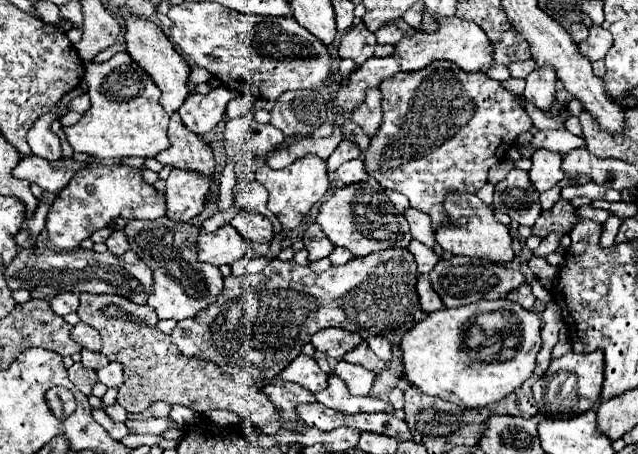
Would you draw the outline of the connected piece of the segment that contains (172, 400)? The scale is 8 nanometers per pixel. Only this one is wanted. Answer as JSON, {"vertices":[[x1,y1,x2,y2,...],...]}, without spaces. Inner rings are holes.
{"vertices":[[81,294,81,306,77,308,79,318,97,328,103,340,101,352,109,360,125,364,125,380,119,388,117,402,127,412,141,412,149,404,163,400,167,404,181,404,195,412,207,410,229,410,241,416,243,420,265,426,273,420,281,420,279,410,259,386,237,384,229,374,223,374,219,366,203,358,185,358,183,352,169,340,167,334,157,330,157,316,151,306,139,306,123,296,113,294],[111,310,119,310,117,316,111,316]]}

